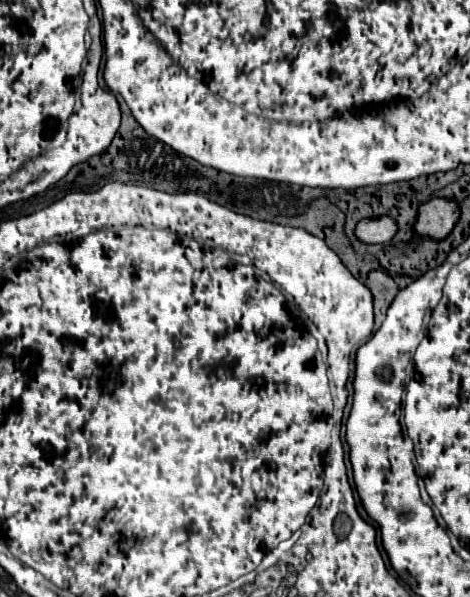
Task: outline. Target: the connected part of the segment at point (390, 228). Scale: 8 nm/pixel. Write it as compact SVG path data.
M389 216L361 220L355 228L355 236L365 244L385 244L397 234L397 224Z

